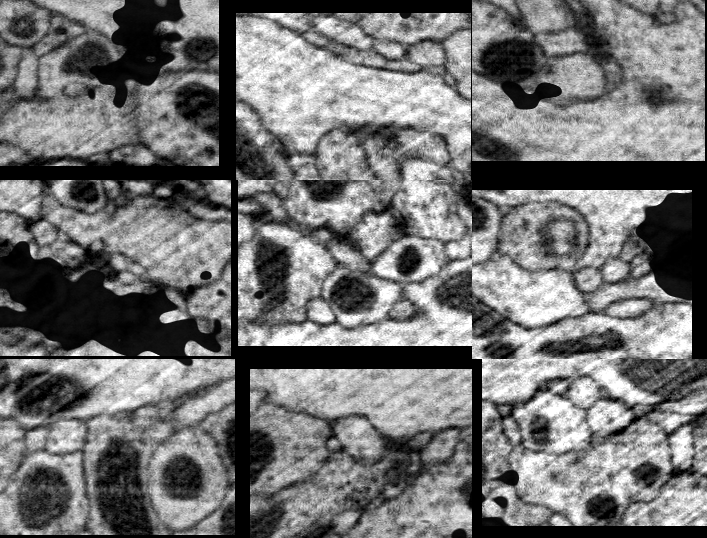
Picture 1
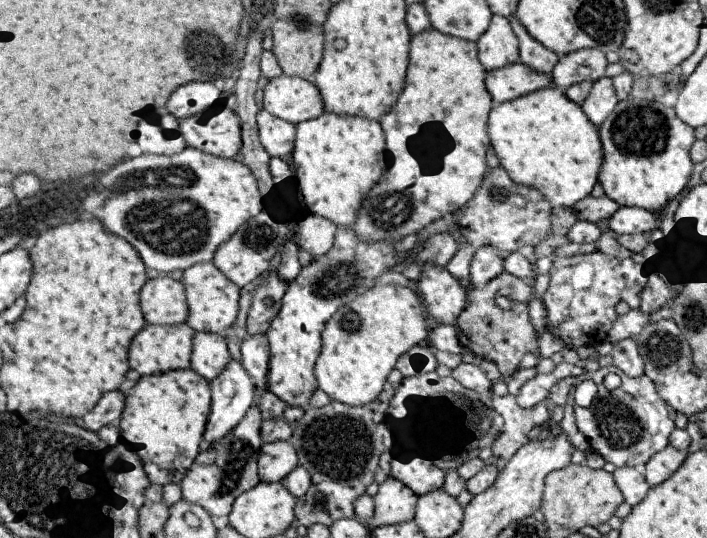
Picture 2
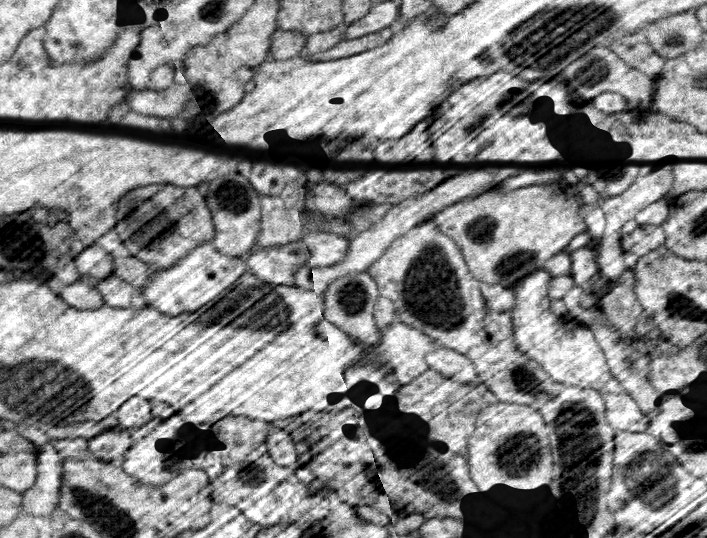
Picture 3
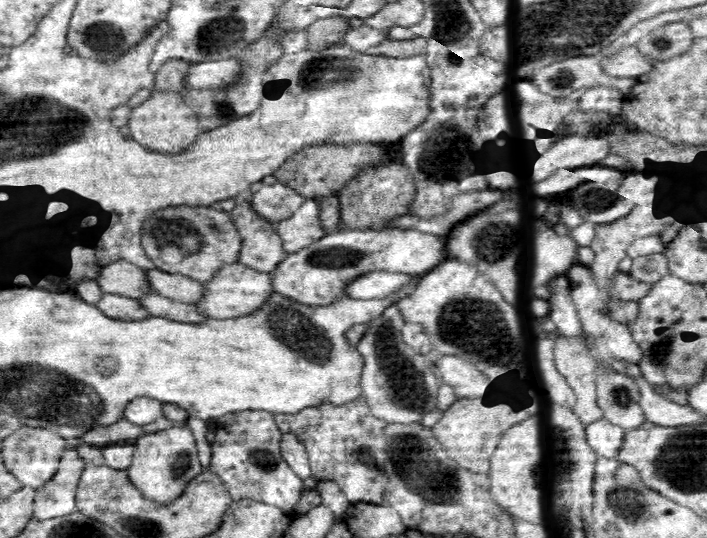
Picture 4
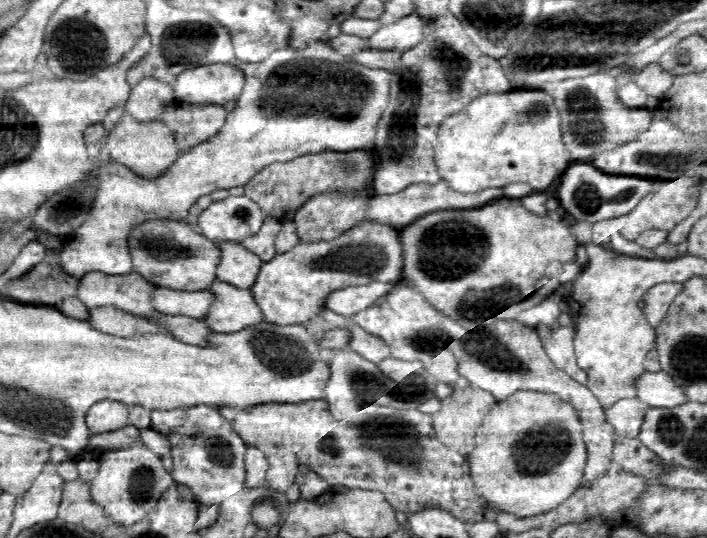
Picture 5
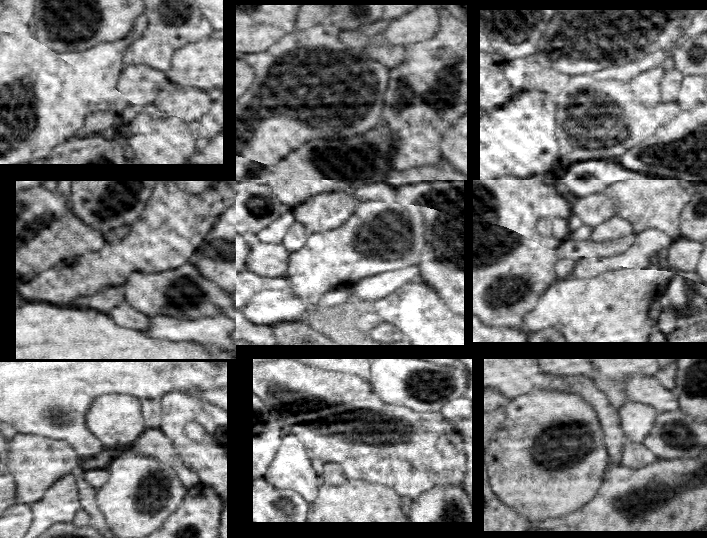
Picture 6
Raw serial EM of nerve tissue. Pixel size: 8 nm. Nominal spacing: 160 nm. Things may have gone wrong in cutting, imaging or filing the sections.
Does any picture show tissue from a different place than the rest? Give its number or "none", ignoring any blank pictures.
2

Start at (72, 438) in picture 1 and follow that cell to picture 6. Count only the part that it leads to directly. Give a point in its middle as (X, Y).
(637, 420)

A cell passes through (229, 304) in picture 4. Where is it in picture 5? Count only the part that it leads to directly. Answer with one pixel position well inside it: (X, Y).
(237, 310)

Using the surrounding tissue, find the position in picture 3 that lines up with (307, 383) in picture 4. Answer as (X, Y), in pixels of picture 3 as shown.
(290, 382)

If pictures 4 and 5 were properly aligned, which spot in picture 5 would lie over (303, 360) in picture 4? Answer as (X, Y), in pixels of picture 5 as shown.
(271, 366)

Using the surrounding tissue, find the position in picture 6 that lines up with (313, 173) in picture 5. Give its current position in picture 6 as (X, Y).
(306, 163)

